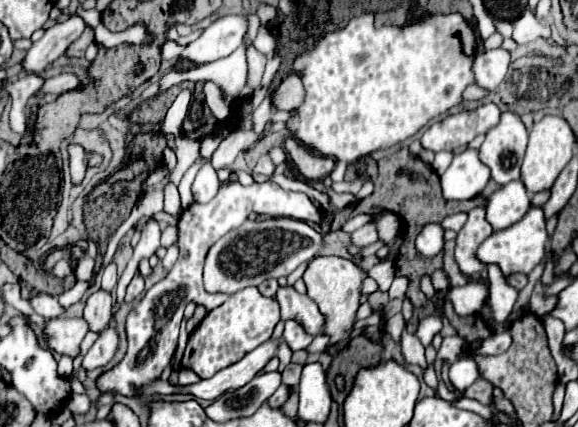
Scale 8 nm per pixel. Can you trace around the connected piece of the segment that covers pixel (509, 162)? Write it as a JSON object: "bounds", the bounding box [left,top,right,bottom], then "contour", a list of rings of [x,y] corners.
{"bounds":[479,111,527,185],"contour":[[[505,111],[497,127],[493,127],[481,149],[479,159],[491,169],[491,179],[497,185],[507,185],[509,181],[521,179],[521,161],[527,147],[527,129],[521,119]]]}

